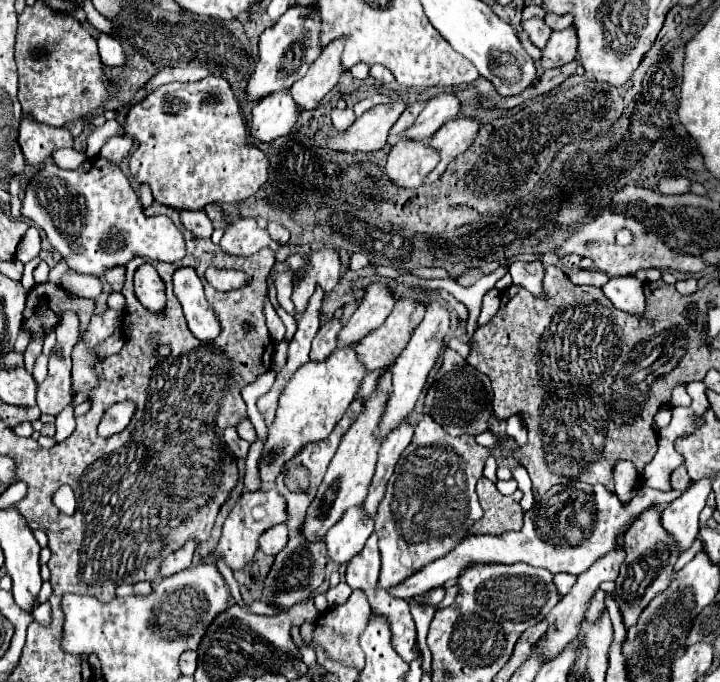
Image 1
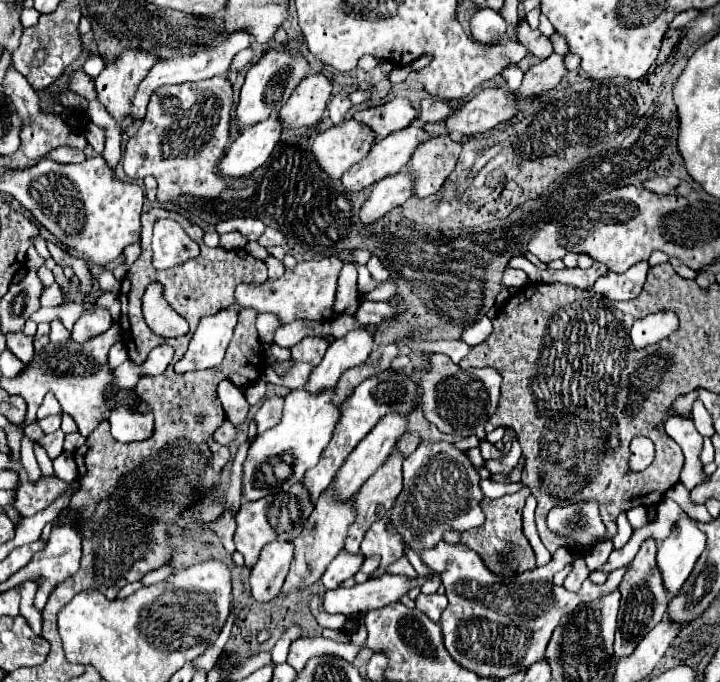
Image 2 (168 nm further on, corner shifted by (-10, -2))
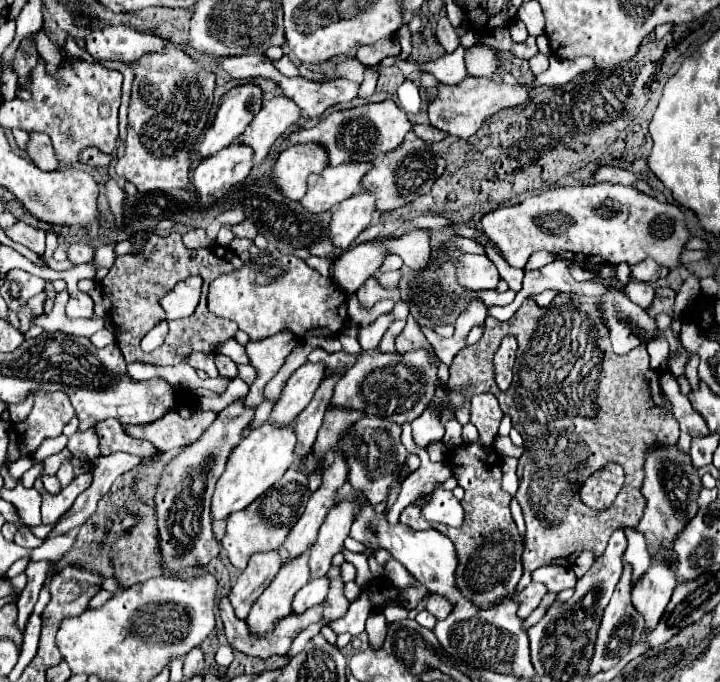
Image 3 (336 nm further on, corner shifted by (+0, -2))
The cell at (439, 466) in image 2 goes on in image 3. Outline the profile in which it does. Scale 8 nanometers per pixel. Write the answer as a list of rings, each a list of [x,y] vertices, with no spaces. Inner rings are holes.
[[[440,484],[430,494],[430,502],[422,506],[422,514],[430,522],[444,522],[448,526],[460,526],[464,520],[464,510],[452,492],[444,490]]]

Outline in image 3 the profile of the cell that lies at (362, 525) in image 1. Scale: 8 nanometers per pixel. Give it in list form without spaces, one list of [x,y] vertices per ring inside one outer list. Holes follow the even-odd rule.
[[[318,578],[318,580],[310,580],[292,600],[292,612],[294,614],[302,614],[312,606],[318,606],[324,602],[328,594],[328,578]]]

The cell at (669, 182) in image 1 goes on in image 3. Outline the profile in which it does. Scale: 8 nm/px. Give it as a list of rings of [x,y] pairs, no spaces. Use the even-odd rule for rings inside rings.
[[[600,166],[594,172],[594,182],[612,182],[612,184],[626,184],[630,186],[638,176],[632,172],[626,172],[624,168],[614,168],[614,166]]]

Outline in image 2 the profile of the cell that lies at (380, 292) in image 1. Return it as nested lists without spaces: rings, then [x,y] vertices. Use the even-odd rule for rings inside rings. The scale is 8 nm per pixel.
[[[366,324],[348,332],[346,336],[334,340],[326,350],[324,360],[318,364],[318,370],[310,376],[306,388],[310,392],[320,392],[324,388],[332,388],[344,370],[350,366],[358,366],[366,362],[374,346],[374,326]]]

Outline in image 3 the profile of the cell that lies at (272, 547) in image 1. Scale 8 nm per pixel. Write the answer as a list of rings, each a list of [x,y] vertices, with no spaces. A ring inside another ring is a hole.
[[[278,552],[268,554],[254,554],[248,562],[248,568],[238,576],[230,590],[230,602],[234,606],[236,618],[246,618],[252,602],[266,590],[268,582],[278,574],[280,570],[280,558],[276,558]]]

